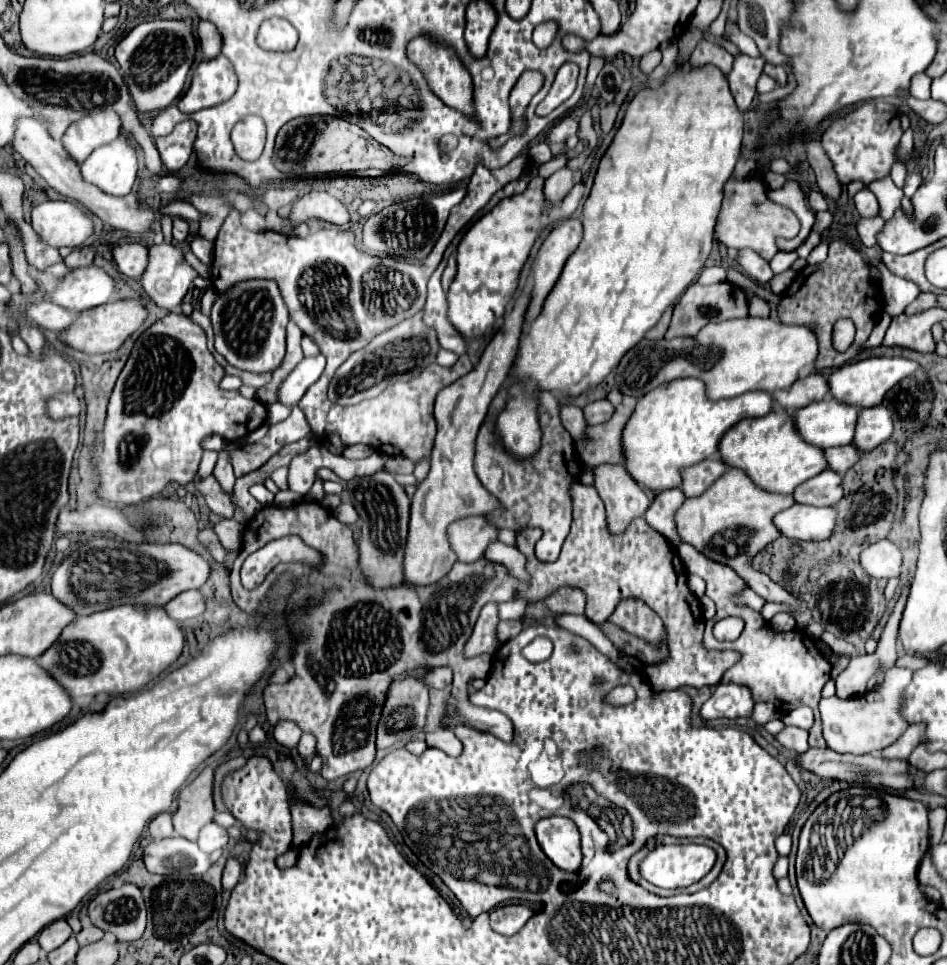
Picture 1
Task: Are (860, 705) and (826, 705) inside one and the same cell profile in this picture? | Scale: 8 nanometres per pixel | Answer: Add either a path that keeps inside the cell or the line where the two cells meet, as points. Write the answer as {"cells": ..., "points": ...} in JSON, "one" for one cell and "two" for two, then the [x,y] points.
{"cells":"one","points":[[843,708]]}

